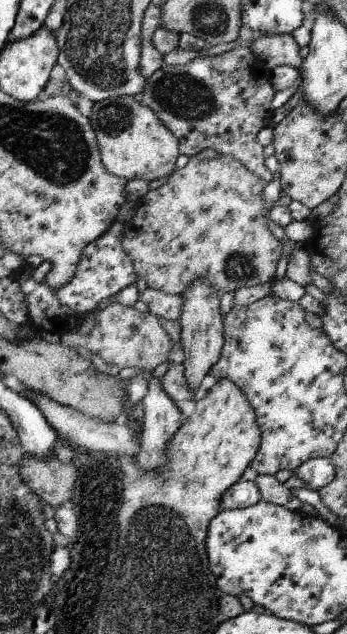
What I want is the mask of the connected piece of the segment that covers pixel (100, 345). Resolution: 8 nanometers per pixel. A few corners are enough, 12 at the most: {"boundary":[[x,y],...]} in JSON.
{"boundary":[[113,302],[89,333],[63,333],[105,363],[152,372],[172,339],[156,315]]}

